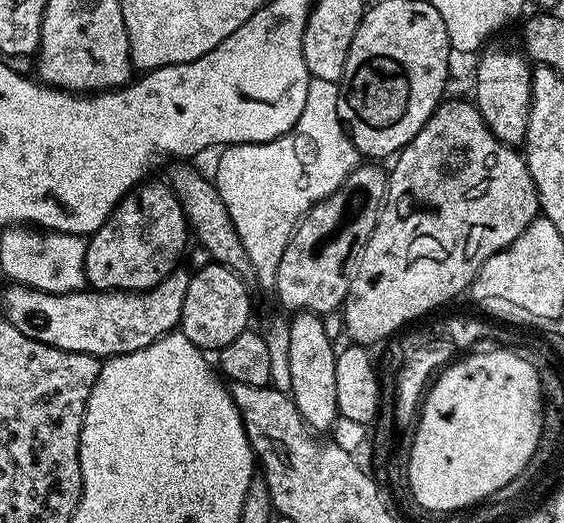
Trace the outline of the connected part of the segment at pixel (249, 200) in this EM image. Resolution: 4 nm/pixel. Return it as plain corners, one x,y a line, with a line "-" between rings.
312,77
306,91
306,107
302,107
302,115
298,115
298,123
294,123
292,130
266,143
226,145
219,150
220,158
216,161
214,176
216,190
222,203
226,203
226,211
230,211
230,219
234,219
234,231
238,231
242,247
246,247
254,281
268,291
276,288
282,251
286,251
286,243
292,238
292,232
299,225
301,217
318,202
338,191
341,183
361,164
361,155
349,139
348,131
338,115
339,98
340,87
337,82

